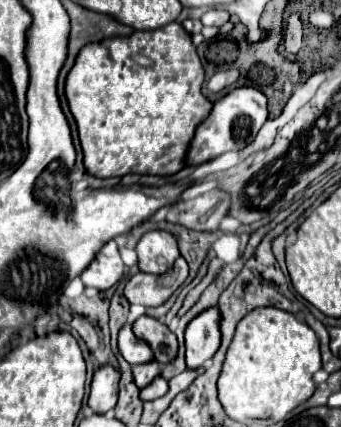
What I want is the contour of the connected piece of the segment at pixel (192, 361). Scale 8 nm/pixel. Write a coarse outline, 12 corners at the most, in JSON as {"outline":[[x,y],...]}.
{"outline":[[219,307],[201,311],[185,329],[187,367],[197,369],[221,345]]}

